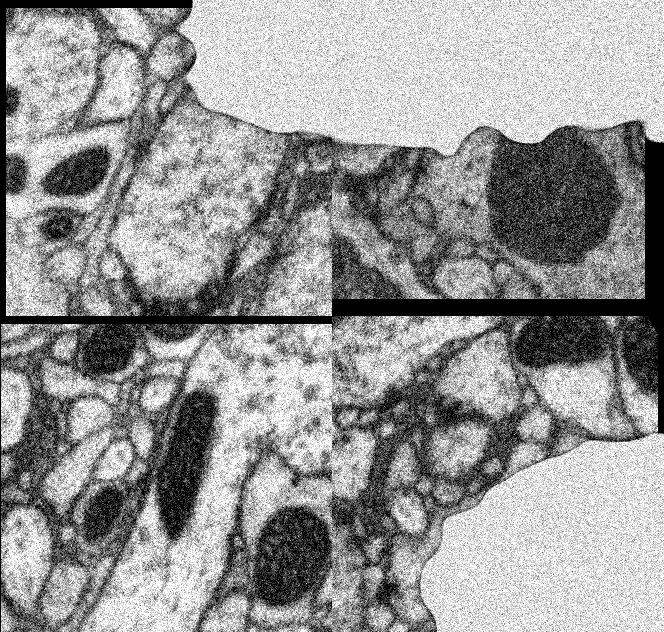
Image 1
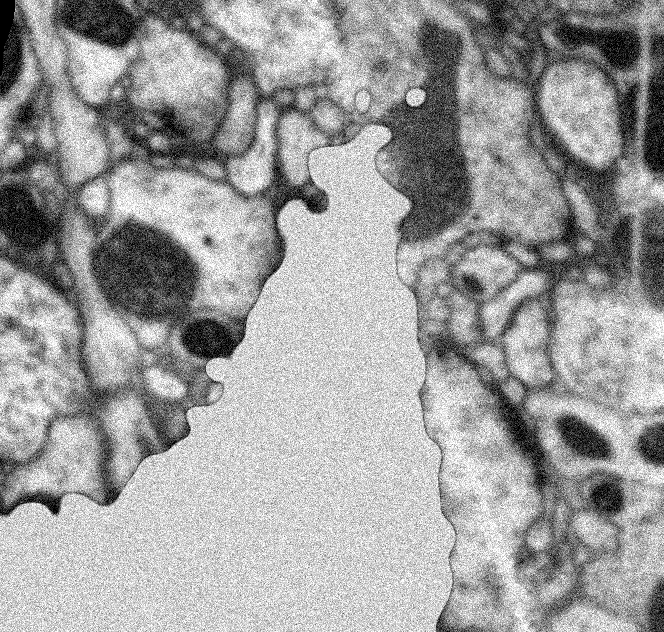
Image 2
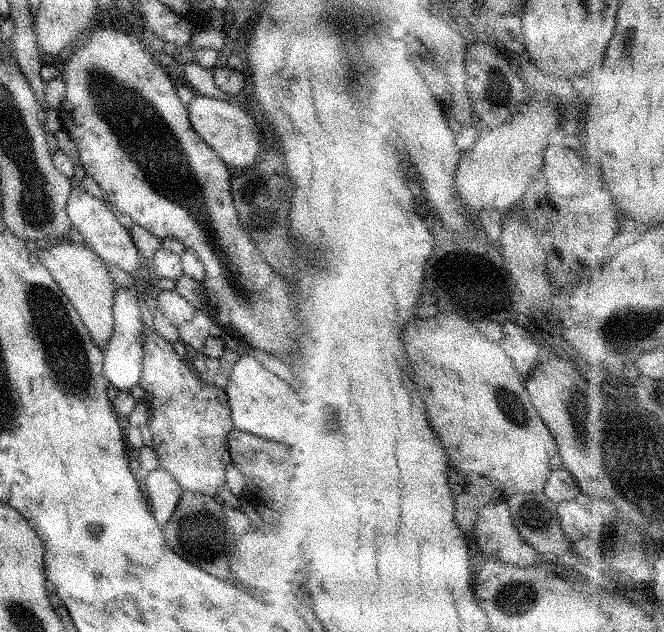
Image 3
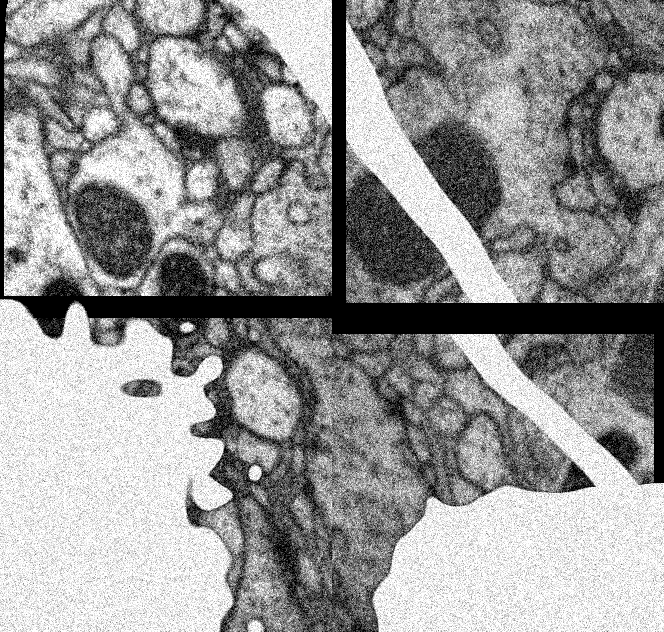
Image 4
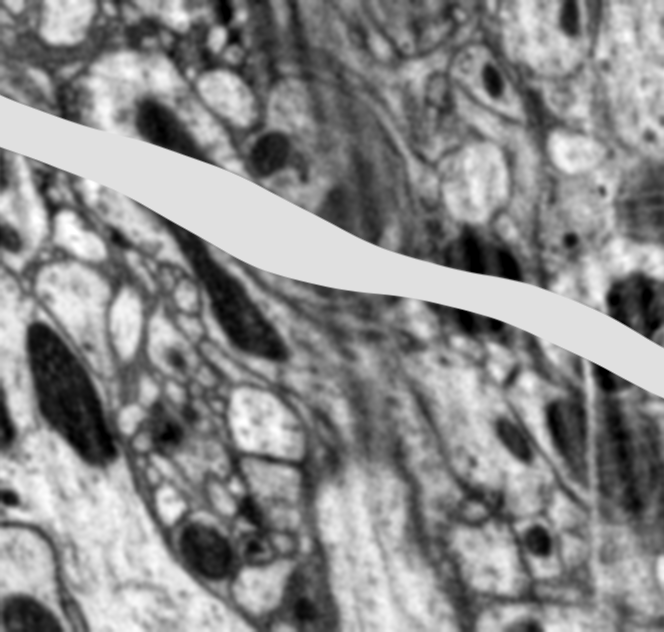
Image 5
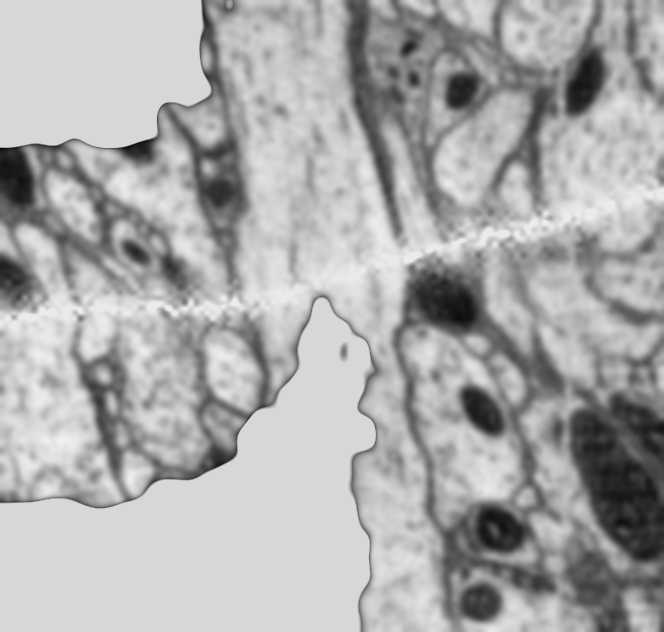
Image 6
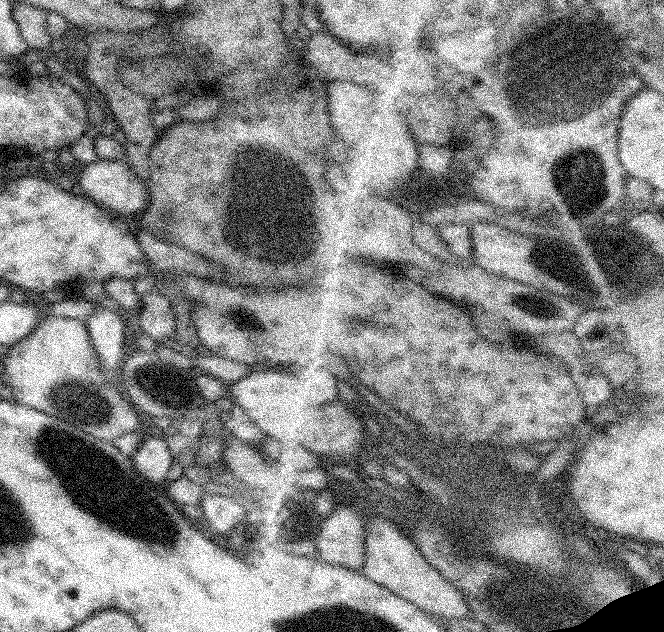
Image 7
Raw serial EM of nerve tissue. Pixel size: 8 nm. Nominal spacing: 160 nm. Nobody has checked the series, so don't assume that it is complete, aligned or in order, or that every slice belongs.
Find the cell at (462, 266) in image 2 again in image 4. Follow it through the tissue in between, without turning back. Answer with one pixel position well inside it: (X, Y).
(514, 281)

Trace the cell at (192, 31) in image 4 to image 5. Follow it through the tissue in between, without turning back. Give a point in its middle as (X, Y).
(68, 3)

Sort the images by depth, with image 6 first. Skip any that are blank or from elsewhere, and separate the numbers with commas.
6, 3, 5, 7, 4, 1, 2

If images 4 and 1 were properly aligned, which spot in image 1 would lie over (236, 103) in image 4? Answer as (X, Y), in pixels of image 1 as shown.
(402, 453)

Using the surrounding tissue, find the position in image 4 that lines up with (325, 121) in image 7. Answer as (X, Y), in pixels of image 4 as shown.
(532, 182)

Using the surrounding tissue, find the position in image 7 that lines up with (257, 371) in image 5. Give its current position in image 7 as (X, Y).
(249, 360)

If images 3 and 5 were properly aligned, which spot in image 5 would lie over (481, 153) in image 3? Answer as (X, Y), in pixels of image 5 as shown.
(478, 139)

